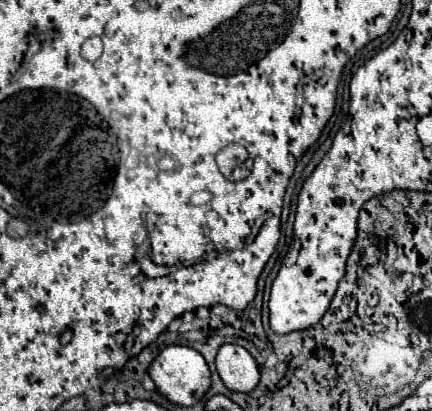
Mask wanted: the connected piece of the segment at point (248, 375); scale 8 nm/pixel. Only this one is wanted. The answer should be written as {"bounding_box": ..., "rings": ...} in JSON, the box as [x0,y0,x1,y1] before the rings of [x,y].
{"bounding_box":[215,344,259,392],"rings":[[[237,344],[221,346],[215,364],[223,384],[229,390],[251,392],[259,384],[259,366],[243,346]]]}

